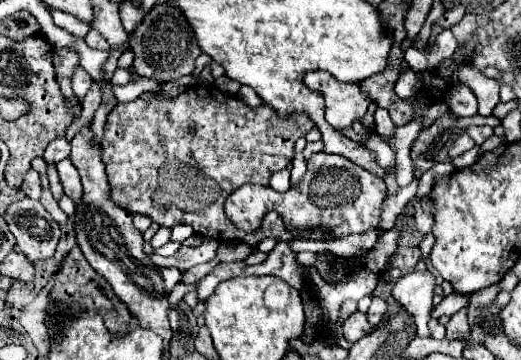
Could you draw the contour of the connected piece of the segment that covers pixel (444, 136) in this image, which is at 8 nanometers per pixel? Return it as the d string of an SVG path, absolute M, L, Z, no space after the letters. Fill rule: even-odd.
M447 110L441 118L437 118L429 128L423 128L417 142L413 144L413 162L415 176L419 178L425 170L435 166L437 162L451 162L449 148L465 130L457 126L457 114Z

